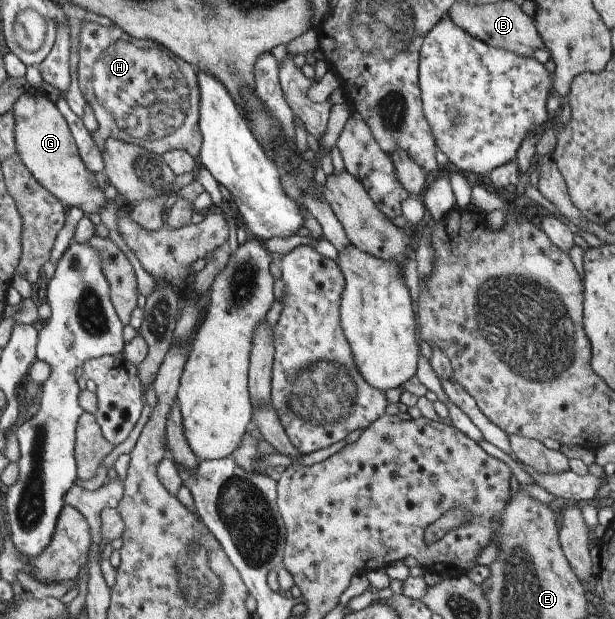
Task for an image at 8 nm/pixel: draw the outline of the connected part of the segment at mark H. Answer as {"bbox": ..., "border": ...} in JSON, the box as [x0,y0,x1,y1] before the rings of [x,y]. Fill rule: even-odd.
{"bbox":[78,18,203,160],"border":[[[83,18],[80,22],[78,85],[98,122],[98,129],[92,131],[90,136],[100,153],[104,151],[106,141],[112,137],[161,156],[170,150],[184,150],[198,160],[203,139],[198,125],[200,96],[195,68],[158,43],[136,42],[116,24],[98,25]]]}

